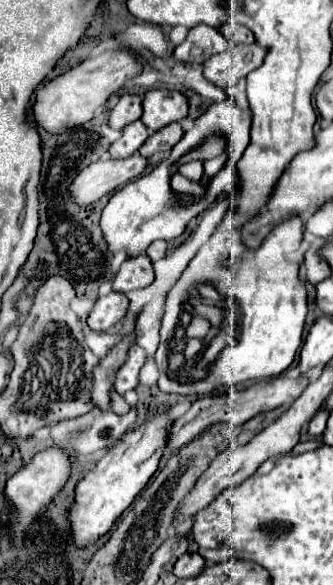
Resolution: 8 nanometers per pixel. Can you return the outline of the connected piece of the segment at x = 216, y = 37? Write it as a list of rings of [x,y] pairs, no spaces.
[[[202,25],[190,29],[184,43],[174,49],[174,59],[182,63],[204,63],[206,59],[226,51],[228,47],[230,43],[218,29]]]

